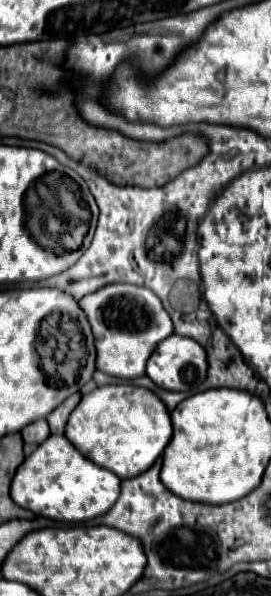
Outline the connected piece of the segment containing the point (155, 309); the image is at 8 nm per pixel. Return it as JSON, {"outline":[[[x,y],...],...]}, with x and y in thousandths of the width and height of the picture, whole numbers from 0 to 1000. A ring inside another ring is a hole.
{"outline":[[[395,477],[292,503],[314,523],[358,587],[358,621],[424,634],[513,634],[535,628],[535,611],[579,577],[638,560],[638,544],[594,503],[550,487],[491,477]]]}

